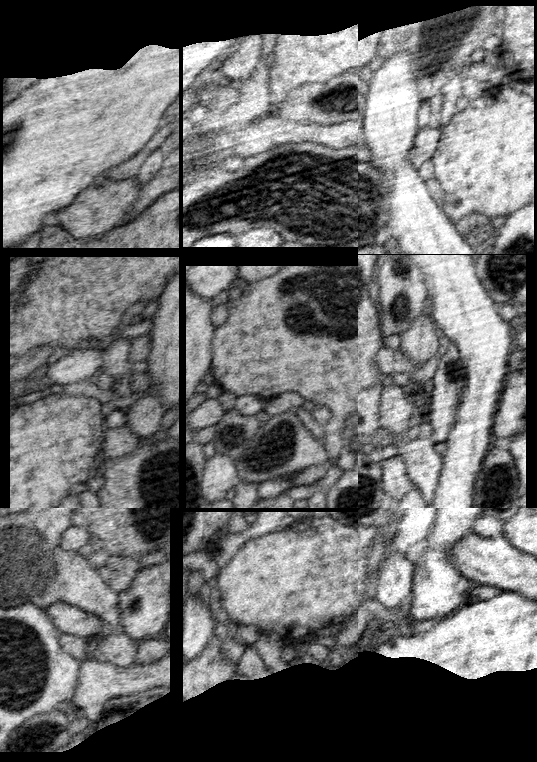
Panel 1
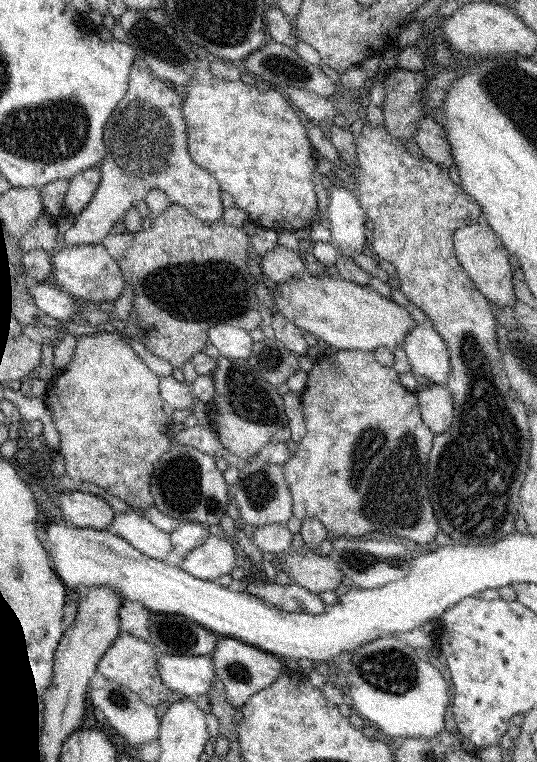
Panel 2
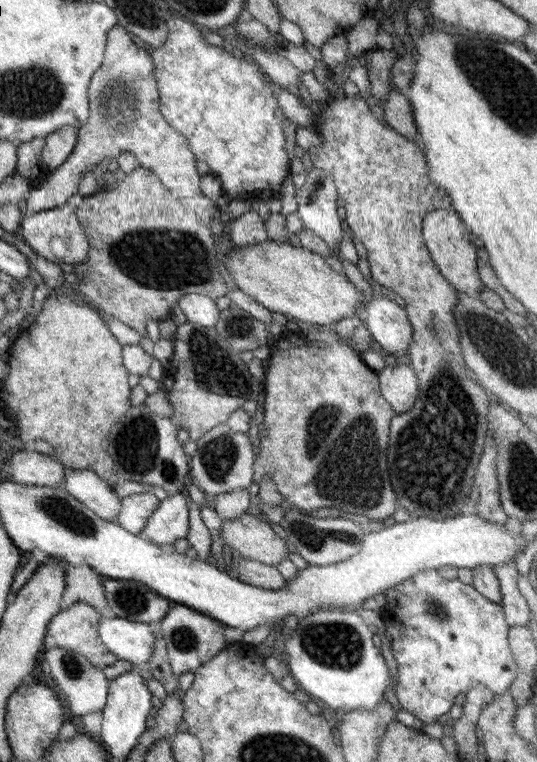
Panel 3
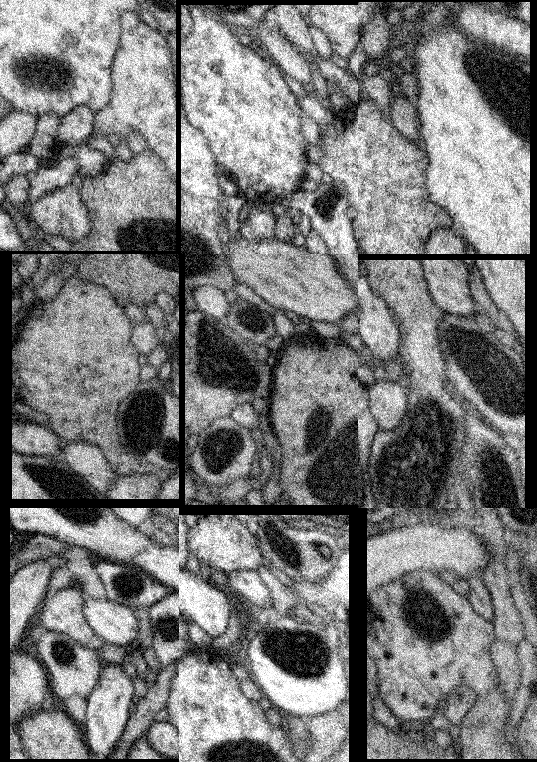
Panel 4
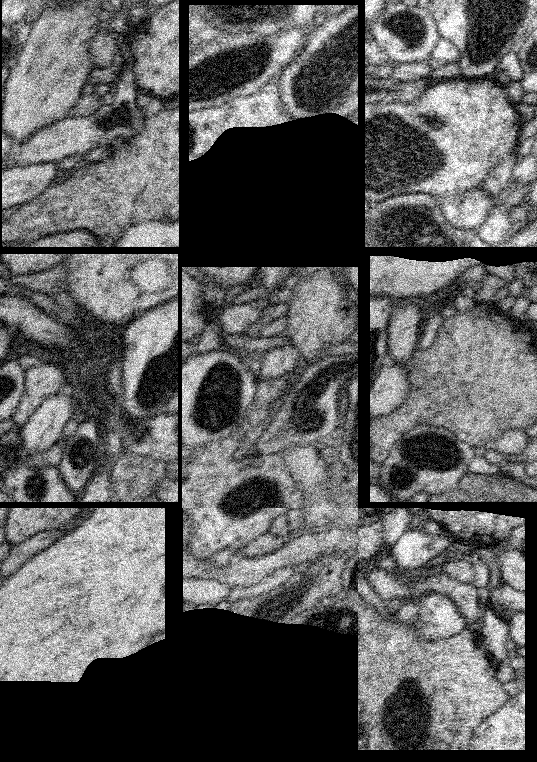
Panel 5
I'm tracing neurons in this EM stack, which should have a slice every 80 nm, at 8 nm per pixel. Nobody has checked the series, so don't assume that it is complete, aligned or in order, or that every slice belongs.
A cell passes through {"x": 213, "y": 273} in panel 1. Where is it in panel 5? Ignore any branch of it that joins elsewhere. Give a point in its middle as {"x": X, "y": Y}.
{"x": 18, "y": 184}

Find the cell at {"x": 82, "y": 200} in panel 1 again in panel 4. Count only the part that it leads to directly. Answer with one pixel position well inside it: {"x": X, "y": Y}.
{"x": 446, "y": 277}

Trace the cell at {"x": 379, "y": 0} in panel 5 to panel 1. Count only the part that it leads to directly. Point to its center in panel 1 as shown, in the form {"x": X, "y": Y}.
{"x": 424, "y": 464}

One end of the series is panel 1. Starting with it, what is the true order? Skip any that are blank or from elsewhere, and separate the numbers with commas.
1, 2, 3, 4, 5

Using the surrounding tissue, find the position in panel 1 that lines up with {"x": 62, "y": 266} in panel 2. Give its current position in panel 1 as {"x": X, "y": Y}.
{"x": 145, "y": 629}

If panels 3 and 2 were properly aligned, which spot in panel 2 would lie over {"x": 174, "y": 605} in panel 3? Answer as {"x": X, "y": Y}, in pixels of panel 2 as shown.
{"x": 223, "y": 637}

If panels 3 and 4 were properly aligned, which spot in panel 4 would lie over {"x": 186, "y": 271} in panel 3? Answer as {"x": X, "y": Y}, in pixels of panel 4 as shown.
{"x": 199, "y": 262}

